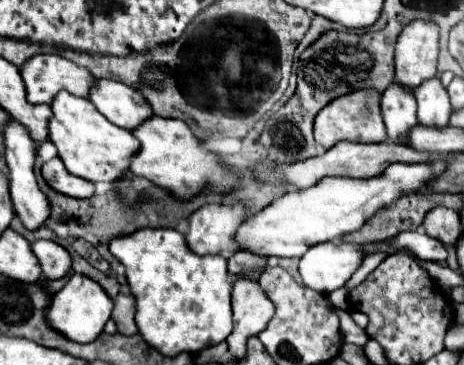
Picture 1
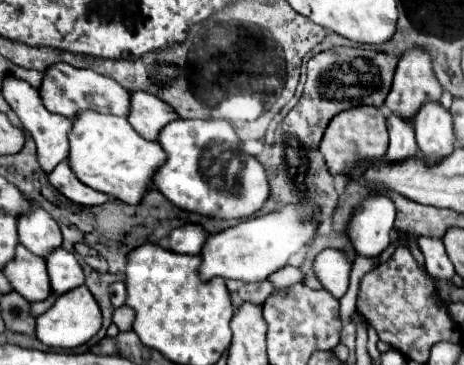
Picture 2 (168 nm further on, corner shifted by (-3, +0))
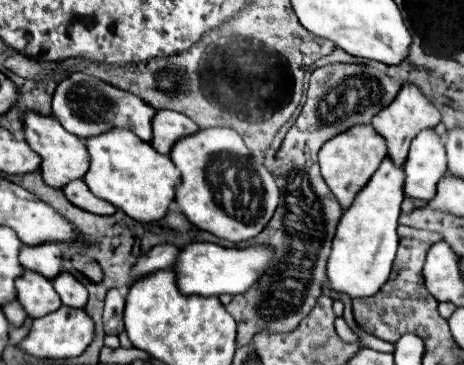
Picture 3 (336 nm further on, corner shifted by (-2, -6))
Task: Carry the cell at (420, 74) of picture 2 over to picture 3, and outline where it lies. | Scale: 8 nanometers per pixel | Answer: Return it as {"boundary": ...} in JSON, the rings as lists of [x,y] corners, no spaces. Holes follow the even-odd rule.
{"boundary":[[[406,84],[402,88],[402,92],[394,98],[394,102],[390,106],[386,106],[382,112],[378,112],[374,118],[372,118],[372,126],[374,130],[386,140],[386,148],[388,148],[388,158],[402,166],[406,156],[408,156],[408,148],[410,148],[410,142],[412,138],[422,132],[422,130],[428,130],[428,128],[436,128],[440,122],[440,112],[422,96],[422,92],[418,92],[418,88],[414,88],[412,84]]]}

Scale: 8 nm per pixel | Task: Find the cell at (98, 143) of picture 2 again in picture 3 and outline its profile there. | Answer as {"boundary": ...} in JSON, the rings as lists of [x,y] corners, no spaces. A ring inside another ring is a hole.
{"boundary":[[[104,132],[102,136],[86,140],[86,144],[90,170],[86,172],[84,182],[98,198],[114,204],[138,222],[156,222],[168,214],[168,208],[174,202],[174,192],[182,182],[170,156],[162,156],[150,144],[138,140],[134,132]]]}

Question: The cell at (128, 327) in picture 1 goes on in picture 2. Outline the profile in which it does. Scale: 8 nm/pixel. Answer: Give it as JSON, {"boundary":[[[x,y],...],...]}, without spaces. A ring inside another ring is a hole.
{"boundary":[[[123,304],[123,306],[115,308],[113,322],[119,326],[119,330],[121,330],[121,332],[127,332],[127,330],[131,330],[131,326],[133,326],[133,320],[135,320],[135,310],[133,310],[133,308],[129,308],[127,304]]]}

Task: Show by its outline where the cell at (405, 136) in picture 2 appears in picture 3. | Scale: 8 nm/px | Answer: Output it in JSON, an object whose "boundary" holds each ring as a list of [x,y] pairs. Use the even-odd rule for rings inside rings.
{"boundary":[[[386,158],[376,174],[370,178],[370,182],[358,192],[348,212],[342,214],[326,270],[328,284],[334,292],[346,294],[352,300],[370,298],[388,280],[398,248],[396,226],[400,216],[400,204],[404,200],[402,180],[404,168],[396,168],[394,164],[390,164],[390,158]]]}

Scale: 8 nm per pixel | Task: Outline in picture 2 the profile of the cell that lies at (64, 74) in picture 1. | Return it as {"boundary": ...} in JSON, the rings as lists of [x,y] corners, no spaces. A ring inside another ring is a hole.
{"boundary":[[[57,62],[43,72],[43,80],[39,86],[39,96],[49,112],[73,118],[79,110],[95,110],[107,112],[115,116],[127,116],[129,112],[129,92],[117,84],[115,80],[101,76],[93,70],[79,70],[67,62]]]}

